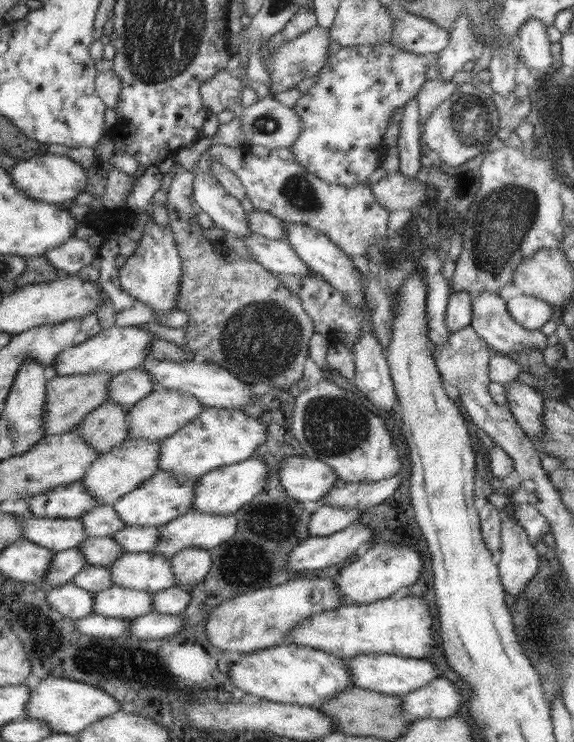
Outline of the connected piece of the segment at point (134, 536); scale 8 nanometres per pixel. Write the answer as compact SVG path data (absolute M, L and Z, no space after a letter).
M124 526L112 537L124 547L126 553L151 552L158 546L161 526Z

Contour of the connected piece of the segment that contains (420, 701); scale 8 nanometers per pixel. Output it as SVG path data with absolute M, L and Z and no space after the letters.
M438 677L430 684L400 695L402 709L412 721L425 718L448 718L457 715L464 705L462 690L448 678Z

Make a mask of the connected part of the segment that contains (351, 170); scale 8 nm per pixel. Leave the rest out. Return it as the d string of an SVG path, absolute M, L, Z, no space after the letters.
M393 44L342 47L325 62L312 87L301 94L294 106L294 111L302 119L302 132L298 140L290 146L294 153L293 158L328 183L344 186L366 184L386 153L383 135L394 112L404 108L412 97L416 97L418 90L427 80L426 70L432 68L436 60L436 55L419 56L399 50Z

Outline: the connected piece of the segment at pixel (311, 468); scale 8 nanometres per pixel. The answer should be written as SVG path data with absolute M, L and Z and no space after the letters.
M306 455L290 456L282 464L282 470L275 474L286 493L303 503L319 504L338 481L338 475L330 465Z

